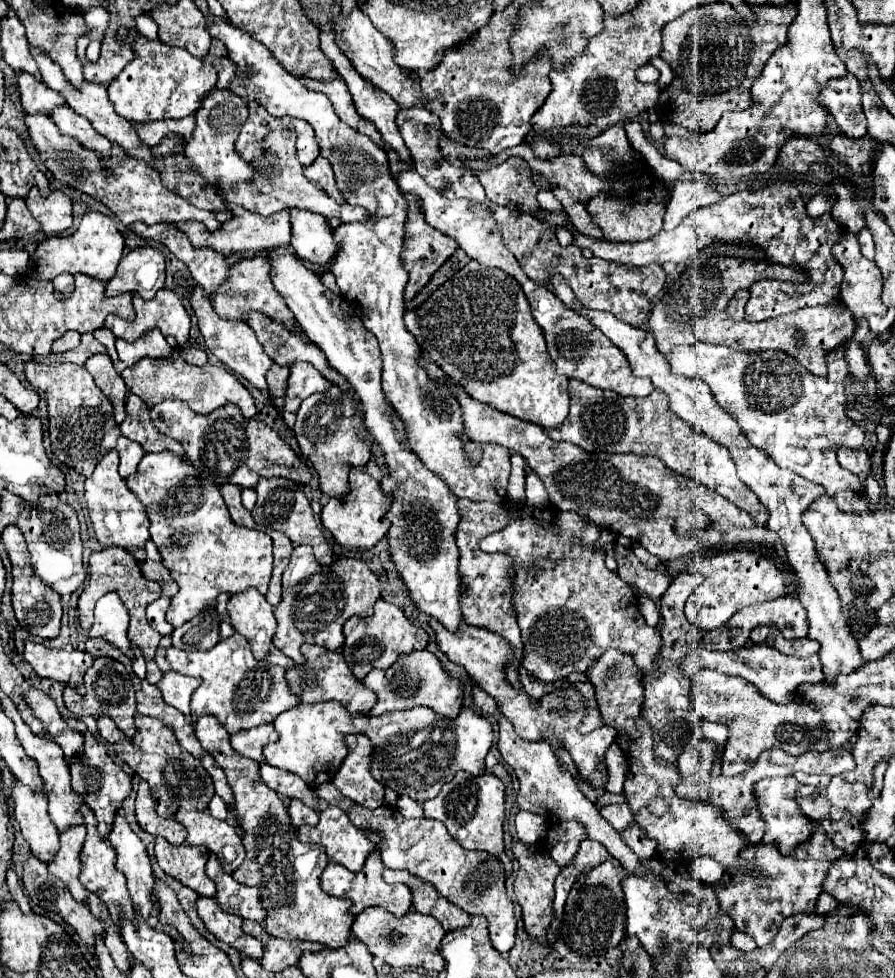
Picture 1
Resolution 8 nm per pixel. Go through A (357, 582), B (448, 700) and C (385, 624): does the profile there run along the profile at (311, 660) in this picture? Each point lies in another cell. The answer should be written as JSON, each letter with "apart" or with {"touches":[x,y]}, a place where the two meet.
{"A":{"touches":[314,644]},"B":{"touches":[372,692]},"C":{"touches":[348,667]}}

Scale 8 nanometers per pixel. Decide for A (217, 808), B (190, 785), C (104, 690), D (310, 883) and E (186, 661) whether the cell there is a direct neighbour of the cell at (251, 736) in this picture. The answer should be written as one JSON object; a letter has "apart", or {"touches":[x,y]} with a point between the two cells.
{"A":"apart","B":"apart","C":"apart","D":{"touches":[241,754]},"E":{"touches":[251,728]}}

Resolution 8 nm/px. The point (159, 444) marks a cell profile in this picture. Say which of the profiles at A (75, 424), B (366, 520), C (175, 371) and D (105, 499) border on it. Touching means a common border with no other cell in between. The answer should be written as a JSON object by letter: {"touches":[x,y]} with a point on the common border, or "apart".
{"A":{"touches":[131,440]},"B":"apart","C":{"touches":[142,400]},"D":"apart"}

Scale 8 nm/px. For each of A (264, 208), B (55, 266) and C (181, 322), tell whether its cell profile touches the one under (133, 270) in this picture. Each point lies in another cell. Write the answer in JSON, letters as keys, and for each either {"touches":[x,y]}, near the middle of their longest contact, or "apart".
{"A":"apart","B":{"touches":[117,266]},"C":{"touches":[145,298]}}

